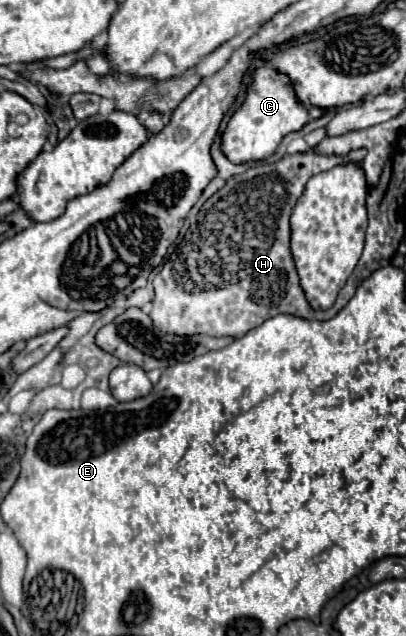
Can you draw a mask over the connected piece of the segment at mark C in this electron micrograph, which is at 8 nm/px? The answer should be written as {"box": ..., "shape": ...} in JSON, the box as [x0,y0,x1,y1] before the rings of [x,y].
{"box":[222,67,308,163],"shape":[[[258,67],[242,107],[230,117],[228,127],[222,133],[222,151],[232,163],[268,159],[288,133],[300,131],[308,121],[308,111],[298,101],[290,79],[274,67]]]}

